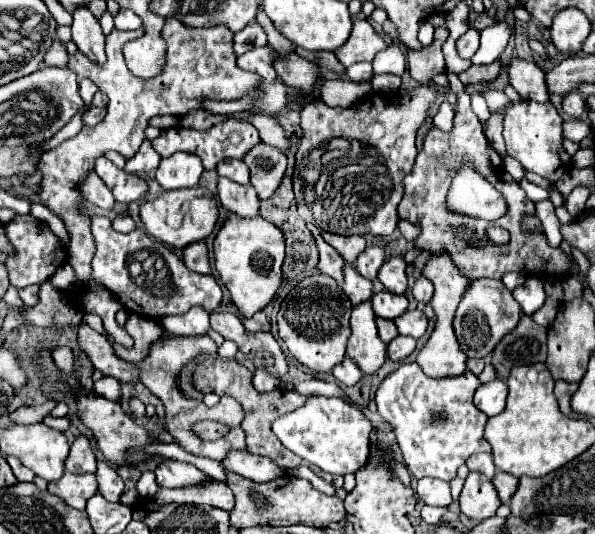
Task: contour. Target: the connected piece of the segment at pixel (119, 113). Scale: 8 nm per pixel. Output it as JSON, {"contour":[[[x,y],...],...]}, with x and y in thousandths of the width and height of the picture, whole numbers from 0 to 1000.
{"contour":[[[291,30],[277,37],[277,49],[271,56],[274,75],[281,79],[281,120],[274,139],[267,139],[257,150],[237,150],[227,146],[207,112],[203,90],[210,79],[234,71],[234,56],[197,56],[190,52],[180,67],[180,116],[176,120],[156,120],[139,105],[133,94],[116,105],[116,127],[139,146],[156,150],[170,172],[183,180],[180,213],[173,228],[163,236],[143,236],[126,258],[116,258],[103,266],[96,277],[76,285],[66,303],[66,318],[72,322],[72,345],[66,371],[69,378],[92,397],[116,431],[116,494],[123,498],[129,521],[136,532],[166,536],[153,528],[153,487],[160,476],[160,457],[153,442],[153,419],[143,401],[136,401],[136,382],[143,378],[139,367],[133,367],[133,356],[126,356],[126,345],[146,330],[146,322],[156,318],[156,303],[163,292],[173,292],[180,281],[197,281],[207,292],[227,292],[234,273],[244,262],[244,243],[250,236],[250,225],[257,217],[291,213],[291,217],[311,217],[321,206],[338,206],[341,187],[405,187],[408,180],[422,176],[435,157],[435,142],[425,135],[398,127],[395,112],[398,101],[392,97],[392,60],[382,49],[361,49],[361,52],[314,52],[304,37],[294,37]]]}

